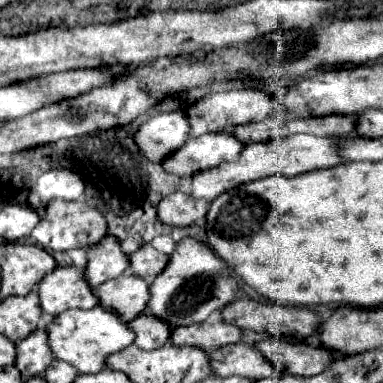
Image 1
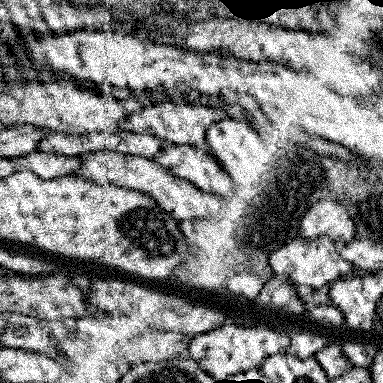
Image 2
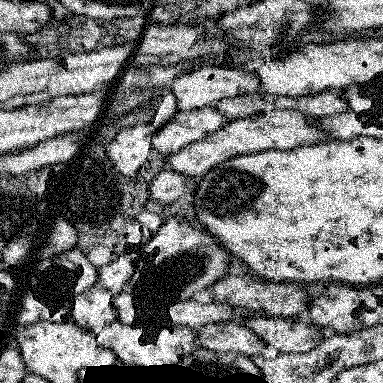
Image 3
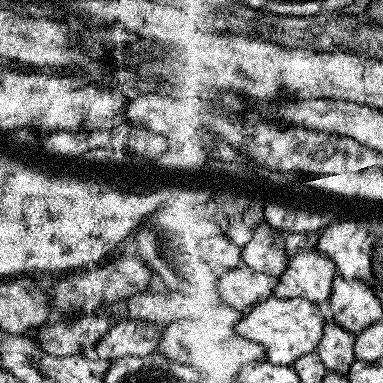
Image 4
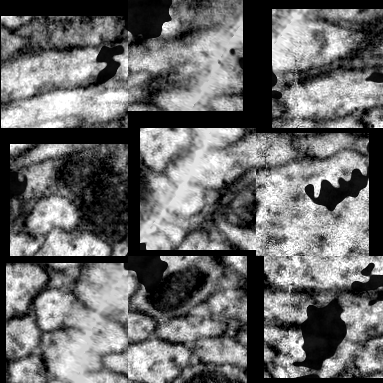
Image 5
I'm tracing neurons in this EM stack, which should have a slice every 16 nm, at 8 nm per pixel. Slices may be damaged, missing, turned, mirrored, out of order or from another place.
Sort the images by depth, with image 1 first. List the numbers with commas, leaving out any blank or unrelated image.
1, 4, 3, 5, 2

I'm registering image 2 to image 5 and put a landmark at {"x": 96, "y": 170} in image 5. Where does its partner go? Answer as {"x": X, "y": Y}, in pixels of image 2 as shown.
{"x": 281, "y": 169}

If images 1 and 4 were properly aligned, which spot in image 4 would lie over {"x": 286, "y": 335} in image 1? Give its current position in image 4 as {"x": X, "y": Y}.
{"x": 80, "y": 309}

